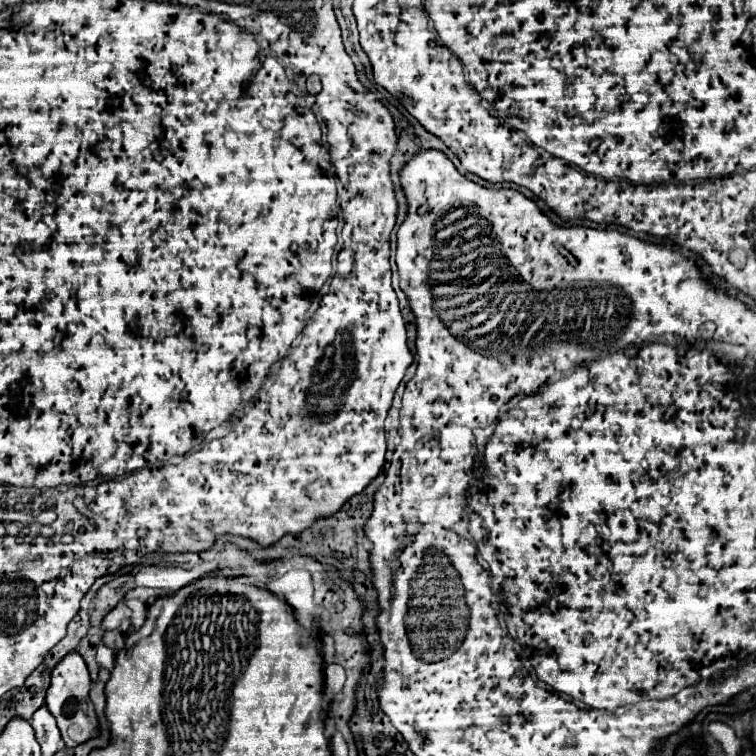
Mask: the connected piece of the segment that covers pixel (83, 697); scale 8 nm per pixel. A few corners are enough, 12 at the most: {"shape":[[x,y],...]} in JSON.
{"shape":[[67,653],[51,671],[45,705],[67,747],[95,735],[83,657]]}

